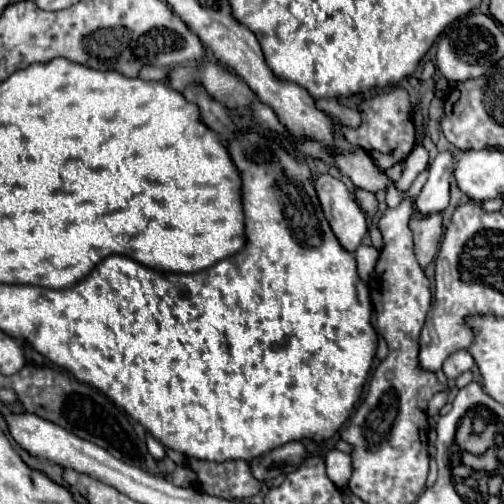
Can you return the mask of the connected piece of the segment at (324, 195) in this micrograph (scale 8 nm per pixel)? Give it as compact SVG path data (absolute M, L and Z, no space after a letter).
M332 174L316 176L314 186L324 216L328 218L338 242L348 252L354 252L368 232L364 210L356 204L344 182L334 178Z

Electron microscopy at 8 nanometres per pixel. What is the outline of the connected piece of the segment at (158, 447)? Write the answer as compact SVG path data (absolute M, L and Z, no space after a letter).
M146 432L146 444L148 444L150 454L152 454L156 460L162 460L162 458L164 458L164 452L166 452L164 446L162 446L152 434L148 434L148 432Z

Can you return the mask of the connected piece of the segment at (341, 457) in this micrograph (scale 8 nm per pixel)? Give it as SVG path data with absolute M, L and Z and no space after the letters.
M330 450L324 458L326 462L326 472L328 472L328 478L336 484L336 486L346 486L348 484L348 478L352 474L352 460L348 454L340 452L340 450Z

